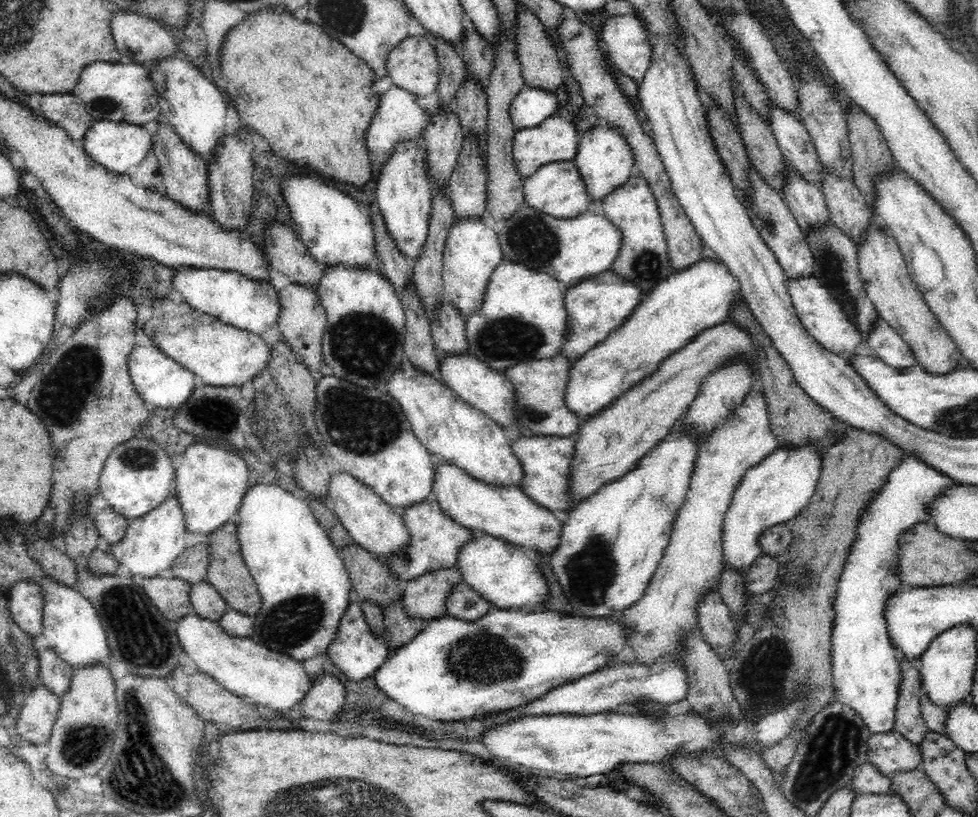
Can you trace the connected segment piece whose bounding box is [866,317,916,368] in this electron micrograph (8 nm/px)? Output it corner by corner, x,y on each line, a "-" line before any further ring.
876,318
867,342
882,362
894,368
906,368
916,362
910,346
884,319

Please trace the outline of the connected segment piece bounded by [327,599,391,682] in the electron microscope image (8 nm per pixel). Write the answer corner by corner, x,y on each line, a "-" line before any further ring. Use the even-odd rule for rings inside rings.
351,600
344,611
343,617
340,619
339,629
336,631
334,641
328,645
327,655
330,662
348,680
360,682
365,678
372,677
380,666
384,664
386,658
389,658
390,654
391,651
383,637
372,634
367,618
364,616
358,601

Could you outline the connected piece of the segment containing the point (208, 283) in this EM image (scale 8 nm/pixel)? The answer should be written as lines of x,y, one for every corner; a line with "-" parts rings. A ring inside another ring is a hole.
192,268
188,272
178,272
174,278
174,288
186,298
192,309
204,314
215,315
222,322
238,326
256,335
266,333
278,320
281,312
279,292
270,282
256,282
230,270
200,270

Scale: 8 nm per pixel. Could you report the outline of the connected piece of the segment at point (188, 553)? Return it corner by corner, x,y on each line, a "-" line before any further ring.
198,543
186,548
169,566
172,576
196,584
206,579
210,547
208,543

